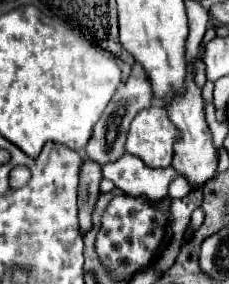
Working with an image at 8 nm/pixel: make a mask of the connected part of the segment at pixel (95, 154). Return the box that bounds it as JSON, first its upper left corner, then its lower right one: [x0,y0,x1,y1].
[85,64,151,166]

